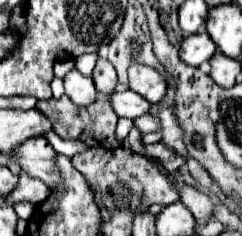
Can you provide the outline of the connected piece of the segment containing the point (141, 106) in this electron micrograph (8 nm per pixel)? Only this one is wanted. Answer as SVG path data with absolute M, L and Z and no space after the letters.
M130 89L110 93L108 101L110 101L110 105L112 105L112 109L114 109L114 113L118 117L136 119L136 117L140 117L140 115L150 111L150 103L146 103L144 97L140 97L138 93L132 93Z

